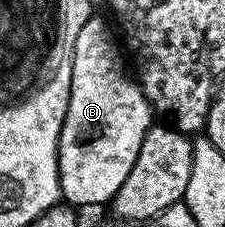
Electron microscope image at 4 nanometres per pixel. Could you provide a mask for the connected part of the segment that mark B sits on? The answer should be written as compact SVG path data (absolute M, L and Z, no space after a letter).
M92 17L85 21L85 25L81 25L81 33L77 33L75 42L69 47L71 92L59 130L59 194L76 208L95 207L98 203L110 204L117 189L125 185L125 177L129 177L129 169L133 169L133 161L137 161L137 153L141 153L141 141L153 126L153 108L143 96L138 82L129 74L128 68L127 71L123 68L123 59L119 56L121 47L116 43L111 40L111 31L106 21Z

